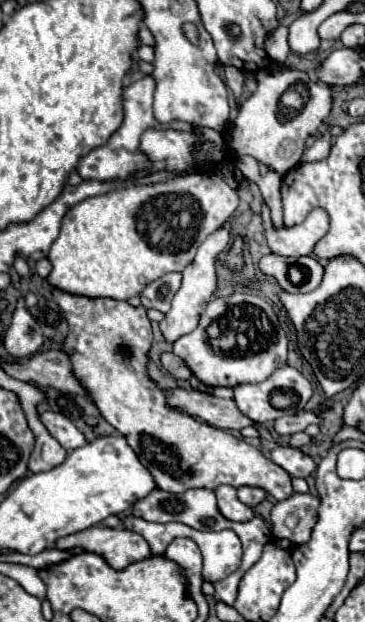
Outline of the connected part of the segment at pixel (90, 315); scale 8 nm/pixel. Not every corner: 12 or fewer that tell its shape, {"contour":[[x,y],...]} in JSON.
{"contour":[[52,289],[64,351],[162,491],[290,475],[166,405],[146,309]]}

